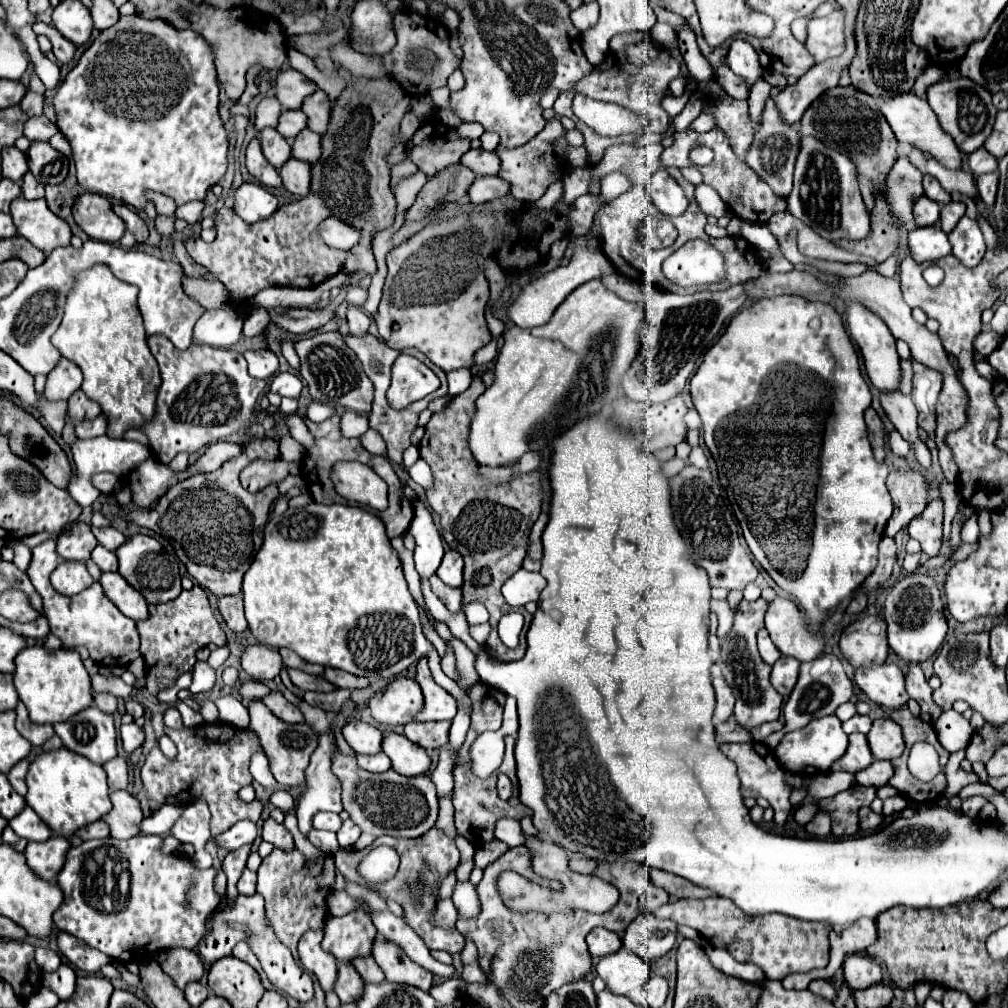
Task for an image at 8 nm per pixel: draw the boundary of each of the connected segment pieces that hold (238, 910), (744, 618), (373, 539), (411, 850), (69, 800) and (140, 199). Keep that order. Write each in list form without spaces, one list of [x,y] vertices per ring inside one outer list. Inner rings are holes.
[[[252,894],[252,896],[238,896],[234,902],[224,902],[222,908],[218,912],[214,912],[214,916],[210,918],[210,930],[208,934],[200,940],[198,944],[198,954],[206,964],[212,964],[224,956],[232,954],[232,948],[240,942],[240,940],[248,940],[256,952],[256,956],[260,958],[260,964],[268,976],[268,980],[284,994],[292,996],[298,1002],[308,1002],[310,996],[314,994],[312,990],[312,978],[308,972],[304,972],[292,952],[282,946],[280,940],[274,940],[274,932],[270,932],[270,928],[266,928],[266,920],[264,920],[264,900],[260,894]]]
[[[756,600],[756,602],[740,602],[738,614],[734,616],[734,628],[728,634],[728,640],[722,642],[722,656],[720,656],[720,666],[724,672],[724,678],[728,686],[732,688],[736,696],[736,708],[734,716],[744,728],[754,728],[770,720],[778,720],[780,708],[782,708],[782,696],[774,690],[770,684],[770,666],[760,658],[758,648],[756,648],[756,632],[764,626],[764,612],[768,608],[766,600]]]
[[[310,502],[304,508],[288,508],[282,514],[282,520],[272,518],[266,524],[264,530],[264,542],[262,548],[258,550],[254,562],[250,564],[248,572],[244,574],[244,584],[242,584],[242,594],[244,594],[244,608],[246,608],[246,620],[248,620],[248,628],[254,634],[254,638],[260,644],[272,646],[272,648],[290,648],[294,650],[302,660],[312,662],[312,664],[322,664],[322,666],[330,666],[330,668],[338,668],[356,676],[366,676],[370,680],[380,680],[380,678],[394,678],[396,674],[400,674],[402,670],[406,670],[410,664],[418,662],[422,656],[434,656],[434,646],[424,638],[422,634],[422,624],[418,618],[418,606],[408,590],[408,584],[404,580],[404,572],[402,572],[402,562],[398,558],[398,552],[392,548],[390,538],[386,536],[384,524],[378,516],[366,512],[364,508],[358,506],[346,506],[346,504],[316,504]]]
[[[432,828],[430,832],[426,832],[424,836],[414,838],[414,840],[384,836],[384,838],[376,840],[374,844],[388,844],[400,852],[400,872],[384,884],[374,884],[374,890],[380,892],[382,898],[386,898],[386,900],[392,898],[394,902],[398,902],[402,906],[406,924],[414,932],[418,932],[418,936],[424,940],[424,944],[430,950],[446,950],[450,954],[462,952],[464,936],[460,932],[456,932],[454,928],[440,928],[434,924],[438,888],[440,888],[442,880],[458,866],[458,860],[460,860],[460,850],[458,850],[454,838],[450,838],[444,830]],[[412,898],[418,898],[418,902],[414,902]]]
[[[58,748],[50,752],[38,754],[26,774],[26,802],[36,814],[62,836],[72,836],[76,828],[82,828],[90,822],[100,820],[104,814],[110,812],[110,790],[106,784],[106,772],[102,766],[86,760],[86,756],[68,752],[68,748]]]
[[[140,14],[120,16],[118,22],[110,28],[102,30],[100,36],[92,42],[92,46],[80,56],[78,64],[68,72],[64,82],[56,88],[56,96],[54,96],[52,104],[56,110],[56,118],[58,118],[56,124],[72,146],[72,158],[74,158],[76,172],[78,172],[78,184],[84,186],[88,192],[98,192],[98,194],[122,200],[124,204],[142,212],[150,202],[146,198],[146,192],[166,194],[166,196],[174,198],[176,206],[182,206],[182,204],[188,204],[194,200],[204,200],[206,192],[214,184],[218,184],[226,174],[226,156],[228,156],[230,144],[228,144],[228,132],[226,132],[224,122],[218,114],[218,80],[216,80],[214,54],[212,54],[212,48],[206,44],[206,40],[200,34],[196,34],[194,30],[178,30],[172,24],[168,24],[166,20],[160,20],[160,18],[148,20],[148,18],[142,18]],[[80,88],[86,90],[88,104],[78,104],[78,100],[80,100],[78,90]]]

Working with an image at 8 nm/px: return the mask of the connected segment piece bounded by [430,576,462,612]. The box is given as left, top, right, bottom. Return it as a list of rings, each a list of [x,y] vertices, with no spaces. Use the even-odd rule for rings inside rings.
[[[432,576],[430,584],[432,584],[432,592],[444,602],[444,606],[450,612],[460,612],[462,610],[460,608],[460,598],[462,598],[460,588],[450,588],[450,586],[442,584],[442,580],[438,580],[438,576]]]

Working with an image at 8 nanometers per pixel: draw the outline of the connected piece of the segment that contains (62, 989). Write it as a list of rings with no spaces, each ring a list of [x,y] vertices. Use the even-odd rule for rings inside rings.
[[[60,964],[58,970],[44,974],[42,976],[42,984],[50,990],[54,990],[58,994],[60,1000],[68,1000],[74,994],[74,986],[76,986],[76,974],[68,964]]]

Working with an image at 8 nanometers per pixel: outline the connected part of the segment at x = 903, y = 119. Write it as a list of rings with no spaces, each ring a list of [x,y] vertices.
[[[914,92],[898,94],[892,100],[878,100],[880,112],[888,120],[892,132],[896,134],[898,142],[906,142],[912,146],[918,146],[924,152],[930,152],[938,162],[946,164],[946,168],[960,168],[960,150],[954,144],[954,140],[940,128],[932,108],[928,106],[926,100],[920,100]]]

